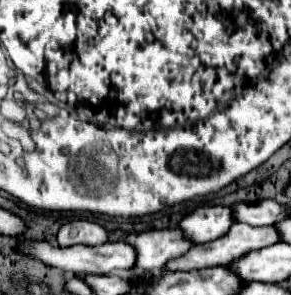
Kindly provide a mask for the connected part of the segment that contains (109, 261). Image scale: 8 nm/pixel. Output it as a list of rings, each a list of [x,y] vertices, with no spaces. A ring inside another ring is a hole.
[[[21,241],[21,251],[29,253],[37,259],[41,259],[45,265],[57,267],[69,275],[109,275],[113,271],[129,271],[135,267],[137,251],[133,245],[125,241],[109,241],[105,245],[97,247],[85,247],[85,245],[73,245],[73,247],[53,247],[49,243],[35,243],[35,241]]]

